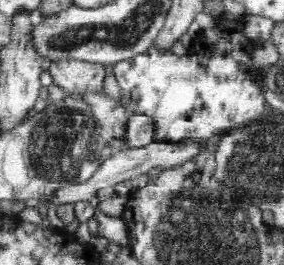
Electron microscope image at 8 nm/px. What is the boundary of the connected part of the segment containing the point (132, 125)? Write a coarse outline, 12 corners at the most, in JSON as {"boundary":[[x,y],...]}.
{"boundary":[[130,115],[119,138],[105,136],[110,152],[153,142],[152,119]]}

